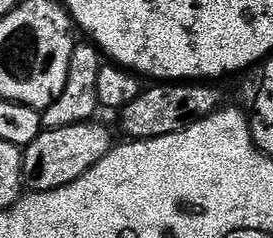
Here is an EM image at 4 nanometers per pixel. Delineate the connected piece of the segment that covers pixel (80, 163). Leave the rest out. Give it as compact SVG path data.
M98 121L68 125L64 129L43 129L22 152L22 182L31 192L51 191L64 185L72 185L76 177L84 177L100 157L110 151L110 131L101 127Z

